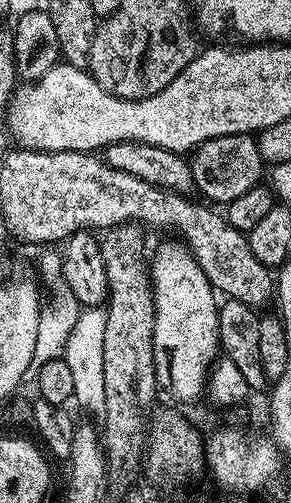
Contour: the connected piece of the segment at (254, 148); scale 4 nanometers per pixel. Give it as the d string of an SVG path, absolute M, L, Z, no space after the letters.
M229 134L221 138L209 138L193 149L189 163L195 188L204 196L200 197L215 206L231 204L233 198L241 198L245 190L256 187L262 181L259 179L262 176L264 179L265 176L265 161L259 149L259 142L251 134Z

